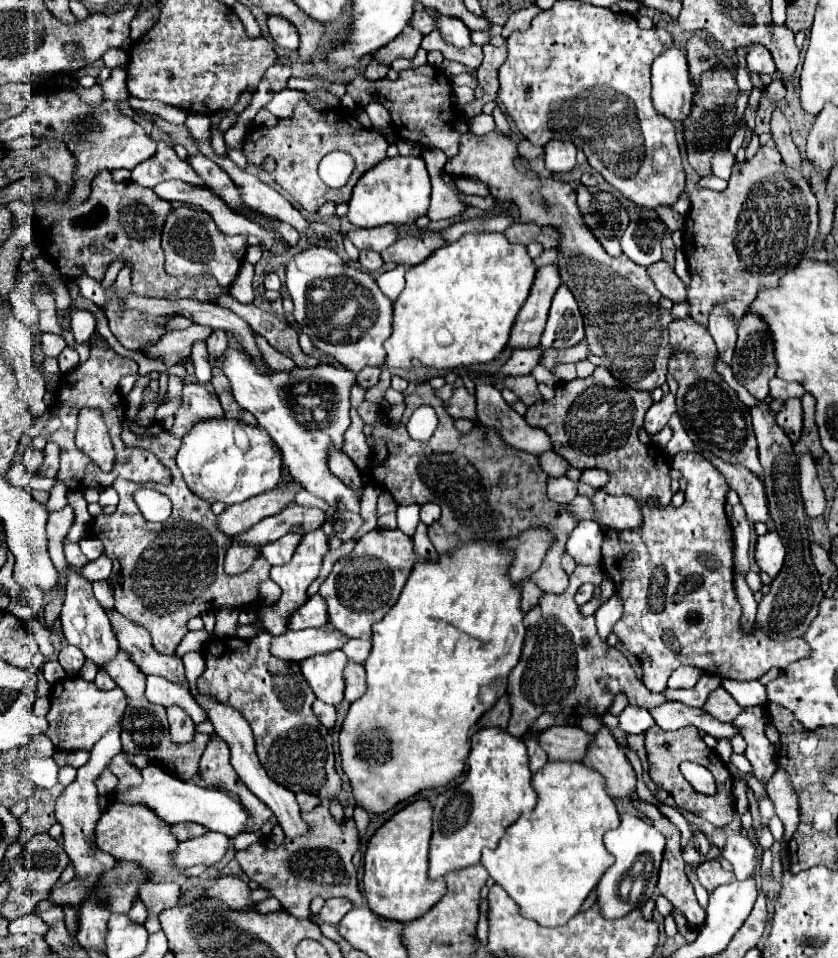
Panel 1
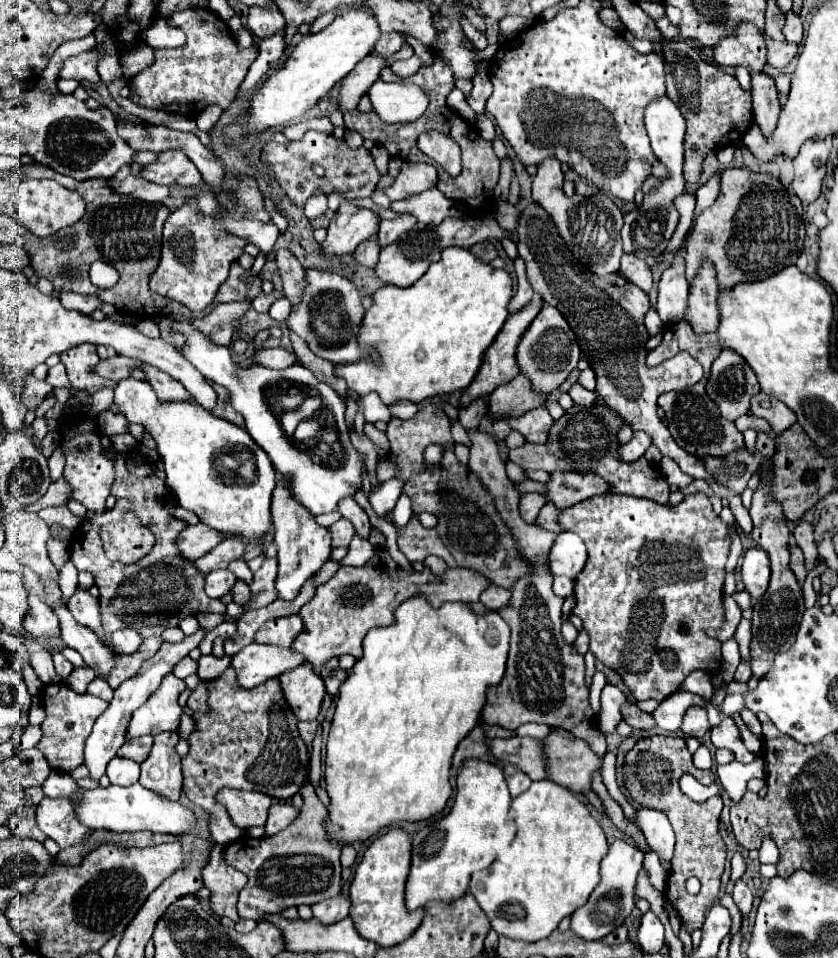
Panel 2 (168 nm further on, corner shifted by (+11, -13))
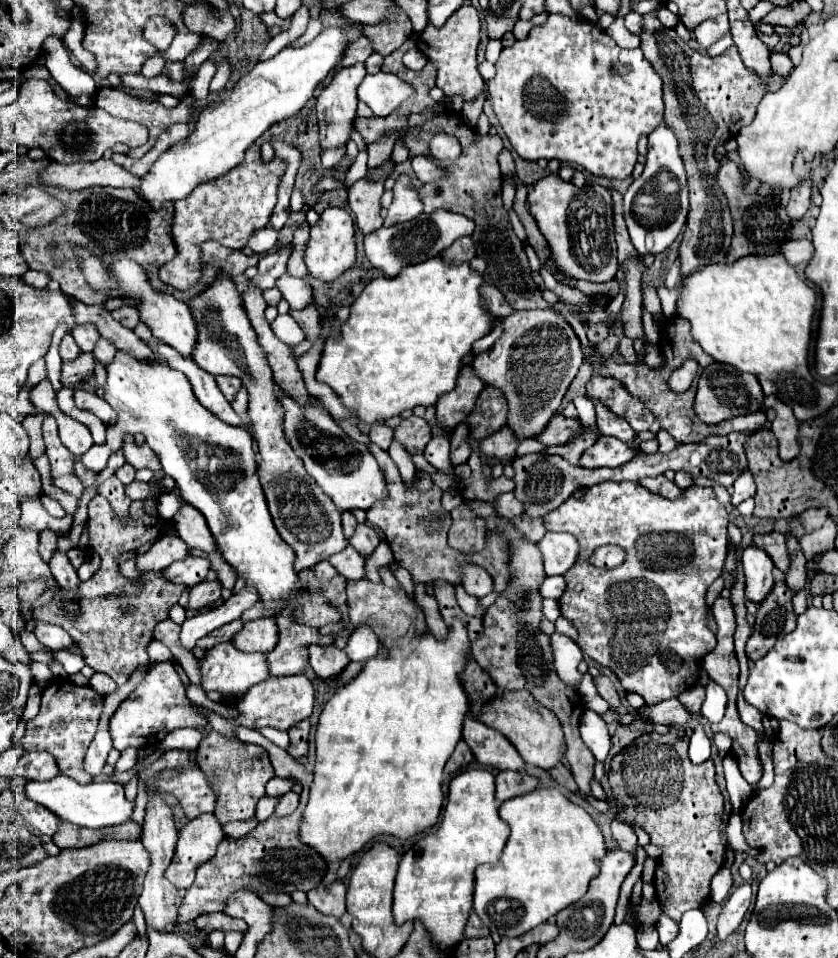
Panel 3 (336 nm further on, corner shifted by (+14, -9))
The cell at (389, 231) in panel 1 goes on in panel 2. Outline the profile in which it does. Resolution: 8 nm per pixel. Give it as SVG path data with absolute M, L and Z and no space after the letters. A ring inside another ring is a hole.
M401 214L397 220L383 220L381 222L381 230L379 230L379 246L389 246L393 242L397 242L403 234L407 234L415 224L413 216Z

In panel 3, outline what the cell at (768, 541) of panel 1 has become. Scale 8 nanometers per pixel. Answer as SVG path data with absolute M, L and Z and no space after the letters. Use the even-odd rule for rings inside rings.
M748 546L742 552L742 566L746 576L746 598L760 604L774 586L774 564L770 562L770 556L766 556L764 550Z

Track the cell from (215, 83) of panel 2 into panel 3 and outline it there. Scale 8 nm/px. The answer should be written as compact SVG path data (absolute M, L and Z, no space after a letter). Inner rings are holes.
M166 62L164 74L174 78L176 82L182 82L184 80L184 64L180 64L180 62Z

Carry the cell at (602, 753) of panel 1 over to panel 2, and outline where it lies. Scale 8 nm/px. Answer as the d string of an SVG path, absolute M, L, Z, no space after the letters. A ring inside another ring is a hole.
M551 728L543 740L549 760L549 780L565 786L575 794L591 790L593 774L601 772L603 758L597 756L585 740L579 740L561 728Z

